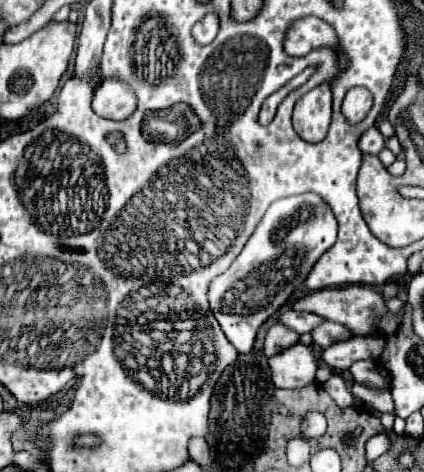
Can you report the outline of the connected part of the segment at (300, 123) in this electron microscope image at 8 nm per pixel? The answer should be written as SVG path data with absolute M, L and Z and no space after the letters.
M319 85L303 95L293 111L293 127L307 141L321 141L331 123L329 85Z

